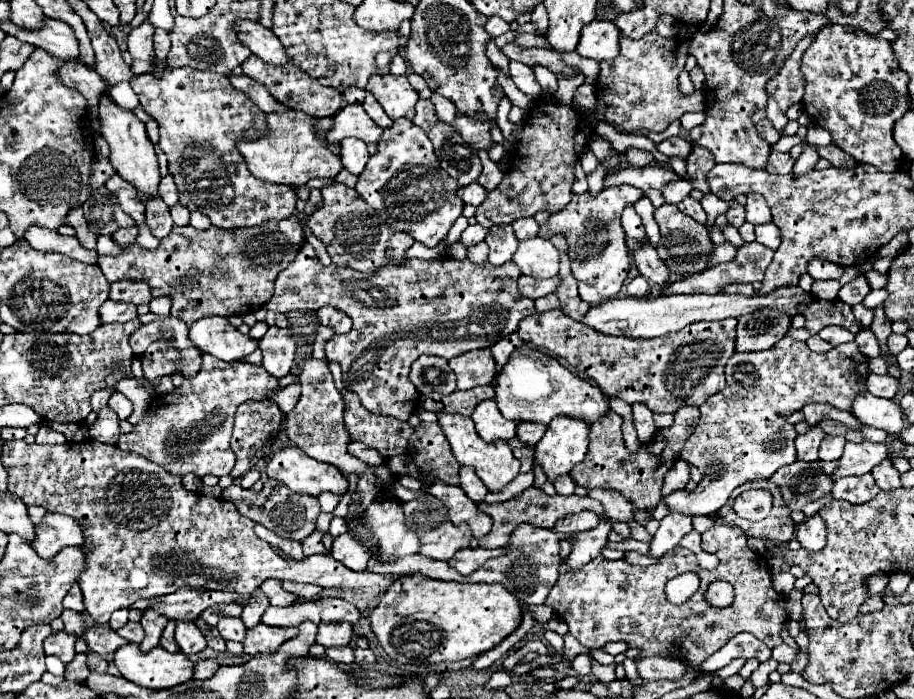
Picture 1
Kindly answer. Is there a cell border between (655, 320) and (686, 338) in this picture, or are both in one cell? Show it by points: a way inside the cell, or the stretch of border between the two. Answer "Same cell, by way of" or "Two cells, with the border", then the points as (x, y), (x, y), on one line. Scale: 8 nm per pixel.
Two cells, with the border (580, 321), (584, 326), (590, 327), (592, 330), (603, 335), (629, 339), (654, 339), (680, 331), (685, 327), (691, 326), (693, 323), (738, 318)

